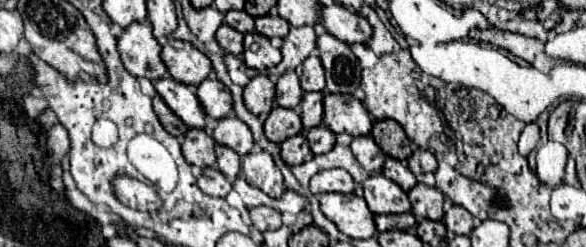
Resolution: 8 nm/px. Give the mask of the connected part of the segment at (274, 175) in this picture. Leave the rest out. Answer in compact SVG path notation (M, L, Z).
M253 151L243 157L241 169L247 177L247 183L261 189L269 197L279 199L285 193L283 175L279 173L273 157L267 151Z

